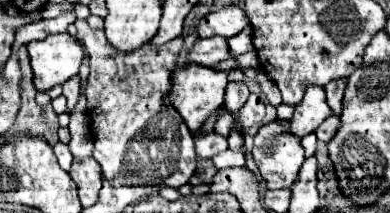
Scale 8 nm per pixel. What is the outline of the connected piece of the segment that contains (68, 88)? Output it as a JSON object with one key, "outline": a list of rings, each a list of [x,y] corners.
{"outline":[[[79,76],[75,78],[70,78],[67,82],[62,85],[63,96],[67,98],[67,112],[71,114],[77,100],[79,100]]]}

